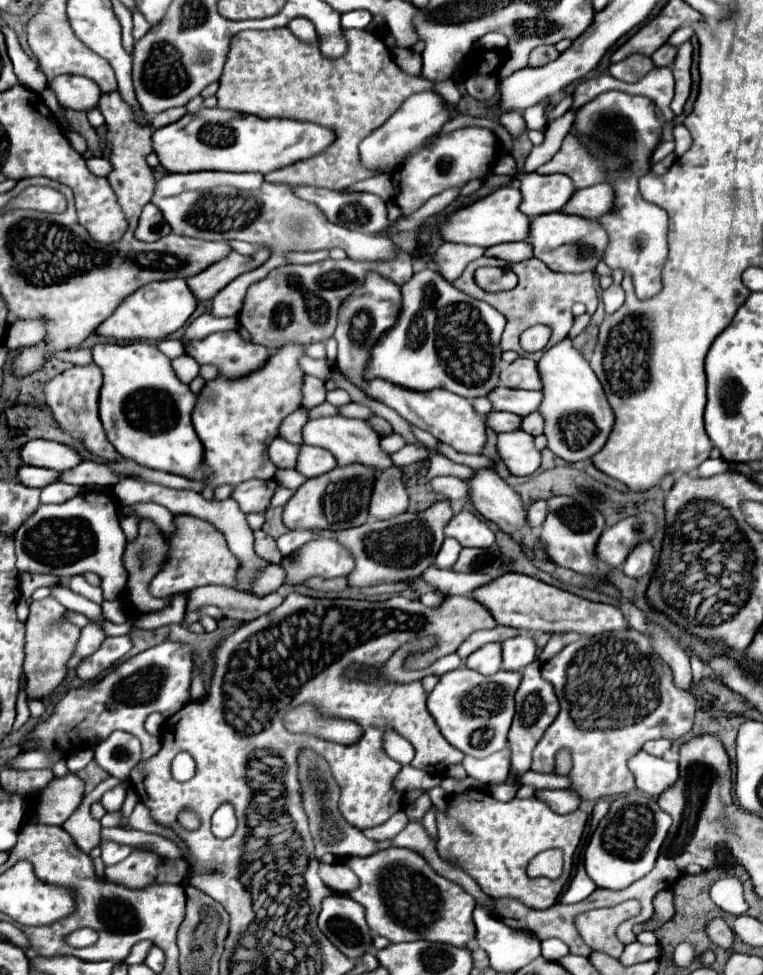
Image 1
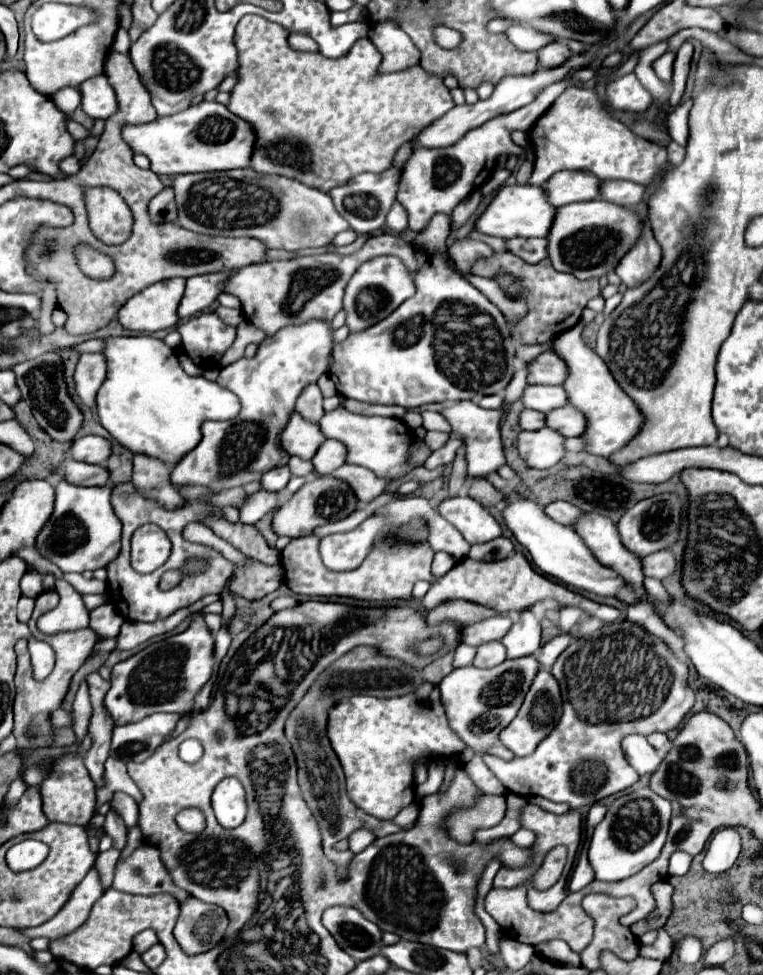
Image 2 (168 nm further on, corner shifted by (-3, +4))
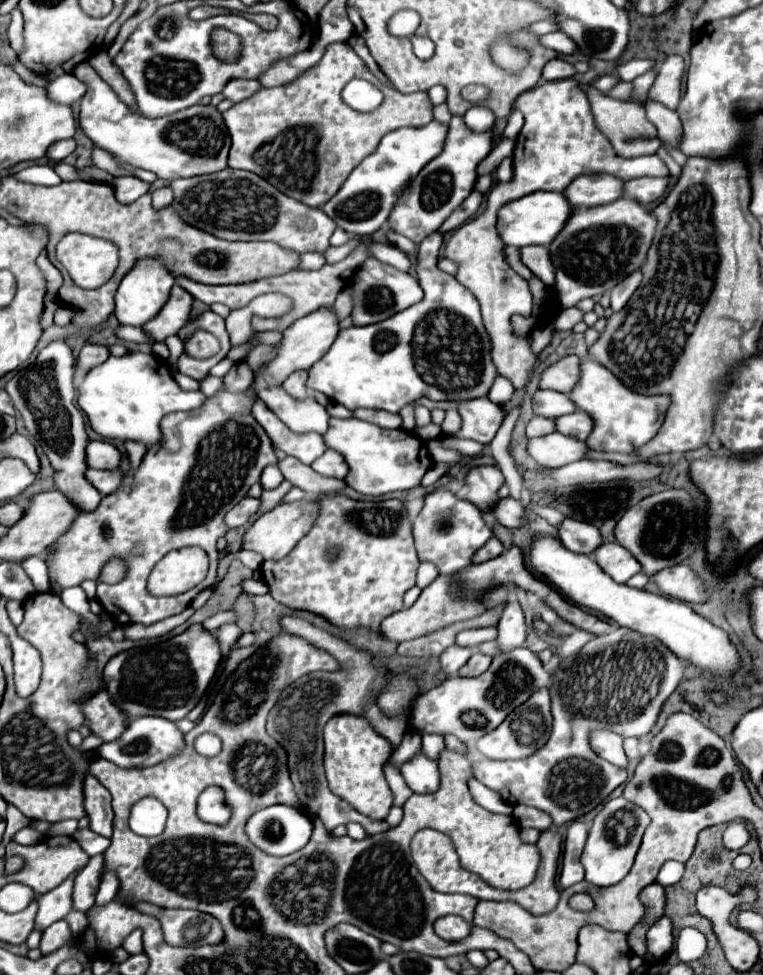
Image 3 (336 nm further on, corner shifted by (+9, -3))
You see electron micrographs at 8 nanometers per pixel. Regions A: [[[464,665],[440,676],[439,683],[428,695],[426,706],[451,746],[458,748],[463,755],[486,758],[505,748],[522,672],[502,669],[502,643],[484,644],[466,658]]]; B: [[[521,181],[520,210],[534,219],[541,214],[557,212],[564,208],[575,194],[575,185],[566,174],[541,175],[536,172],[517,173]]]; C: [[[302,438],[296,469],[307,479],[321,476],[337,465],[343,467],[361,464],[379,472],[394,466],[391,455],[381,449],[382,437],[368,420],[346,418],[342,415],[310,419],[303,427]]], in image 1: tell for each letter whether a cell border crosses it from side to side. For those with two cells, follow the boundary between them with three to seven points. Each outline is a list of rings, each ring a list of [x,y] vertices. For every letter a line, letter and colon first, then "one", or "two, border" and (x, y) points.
A: two, border (464, 666), (484, 674), (491, 674), (501, 669)
B: one
C: two, border (302, 445), (309, 444), (324, 447), (332, 454), (338, 464)

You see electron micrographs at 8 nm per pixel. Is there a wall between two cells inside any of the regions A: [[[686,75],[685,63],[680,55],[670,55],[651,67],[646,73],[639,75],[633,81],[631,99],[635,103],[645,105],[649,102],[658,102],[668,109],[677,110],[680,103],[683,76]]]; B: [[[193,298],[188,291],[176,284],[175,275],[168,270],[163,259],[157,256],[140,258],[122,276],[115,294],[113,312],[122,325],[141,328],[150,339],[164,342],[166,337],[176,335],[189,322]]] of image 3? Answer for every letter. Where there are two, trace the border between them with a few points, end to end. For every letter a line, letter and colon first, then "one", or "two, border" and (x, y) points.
A: two, border (658, 66), (653, 83), (646, 92), (648, 100)
B: two, border (175, 283), (171, 287), (165, 303), (153, 317), (140, 327)

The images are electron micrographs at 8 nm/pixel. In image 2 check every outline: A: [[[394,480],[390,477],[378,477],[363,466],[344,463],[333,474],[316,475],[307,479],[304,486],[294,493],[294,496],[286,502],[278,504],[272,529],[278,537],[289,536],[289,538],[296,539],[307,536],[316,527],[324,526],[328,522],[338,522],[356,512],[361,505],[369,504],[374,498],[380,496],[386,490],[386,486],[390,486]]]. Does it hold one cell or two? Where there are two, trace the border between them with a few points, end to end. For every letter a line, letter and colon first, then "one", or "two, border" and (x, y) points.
A: two, border (328, 475), (343, 479), (352, 489), (360, 505)

